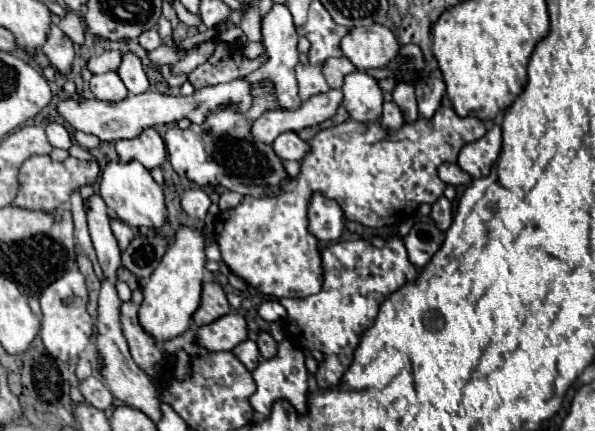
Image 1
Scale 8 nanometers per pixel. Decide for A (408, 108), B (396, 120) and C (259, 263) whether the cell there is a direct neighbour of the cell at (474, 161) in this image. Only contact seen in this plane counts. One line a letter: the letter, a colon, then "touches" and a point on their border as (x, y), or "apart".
A: apart
B: apart
C: touches (470, 142)

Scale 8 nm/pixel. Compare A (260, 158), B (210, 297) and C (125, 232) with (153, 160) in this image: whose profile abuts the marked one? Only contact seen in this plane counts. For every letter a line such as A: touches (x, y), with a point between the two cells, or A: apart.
A: touches (165, 145)
B: apart
C: apart

